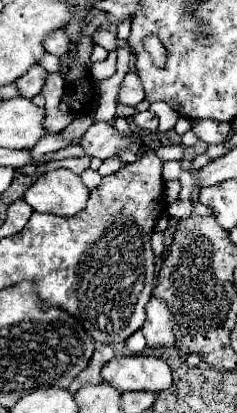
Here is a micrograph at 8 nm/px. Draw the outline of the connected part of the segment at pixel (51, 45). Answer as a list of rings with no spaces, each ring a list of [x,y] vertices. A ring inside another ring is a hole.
[[[65,29],[53,31],[53,33],[45,39],[45,43],[43,43],[45,51],[49,51],[49,53],[53,53],[53,55],[65,55],[65,53],[69,53],[69,45],[71,45],[71,37],[67,35]]]

